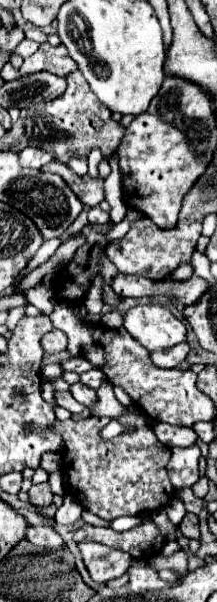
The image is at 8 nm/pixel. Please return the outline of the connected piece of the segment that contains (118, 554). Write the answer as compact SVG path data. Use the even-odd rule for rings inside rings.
M91 541L79 543L79 551L95 583L107 583L111 579L117 579L131 565L131 557L127 553L101 543L91 543Z

